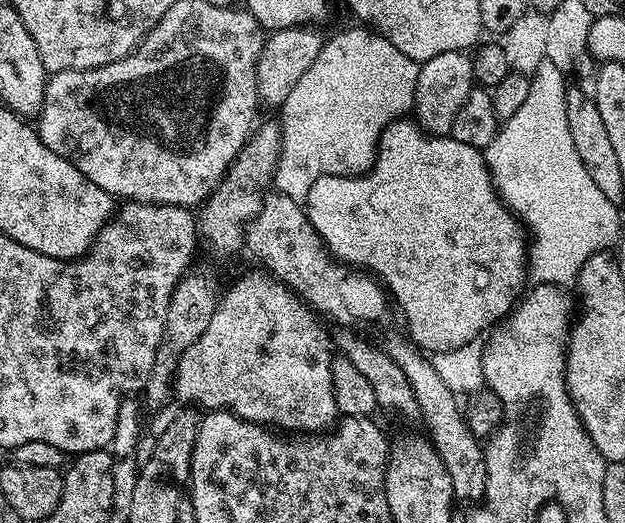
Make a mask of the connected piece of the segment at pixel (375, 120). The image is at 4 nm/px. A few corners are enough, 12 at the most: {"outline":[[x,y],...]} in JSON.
{"outline":[[329,37],[279,107],[277,175],[359,176],[419,65]]}

